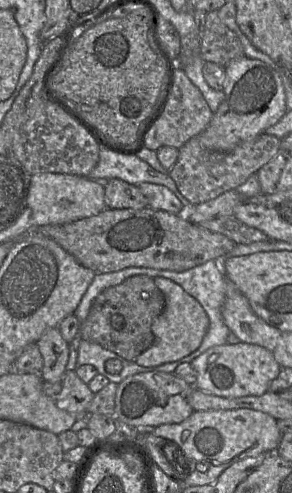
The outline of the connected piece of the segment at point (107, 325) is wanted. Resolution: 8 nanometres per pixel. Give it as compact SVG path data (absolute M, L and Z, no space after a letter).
M146 275L131 276L96 296L86 319L81 323L81 338L136 362L137 357L153 344L152 323L164 308L165 297L153 278Z

